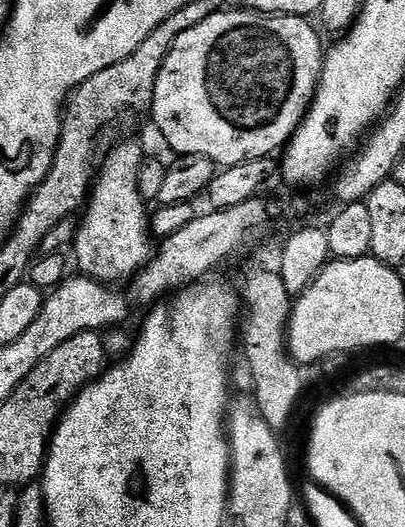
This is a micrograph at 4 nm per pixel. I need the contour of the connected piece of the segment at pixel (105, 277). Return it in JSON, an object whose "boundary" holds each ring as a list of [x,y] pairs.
{"boundary":[[[133,140],[110,145],[102,157],[83,210],[85,219],[80,219],[71,245],[71,253],[77,257],[77,266],[81,269],[78,271],[86,278],[106,284],[121,284],[117,282],[132,279],[151,257],[151,218],[147,210],[145,214],[147,203],[139,192],[139,168],[147,154],[141,151],[139,143],[129,141]]]}

